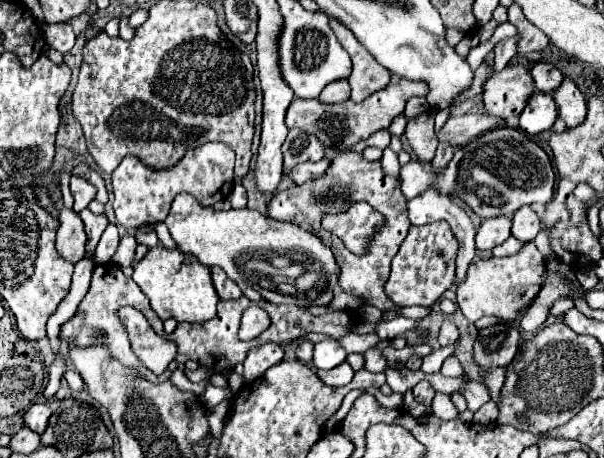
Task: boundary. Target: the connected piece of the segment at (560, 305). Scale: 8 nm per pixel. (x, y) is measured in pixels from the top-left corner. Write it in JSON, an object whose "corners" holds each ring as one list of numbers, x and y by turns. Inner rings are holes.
{"corners":[[560,298,554,303,553,307,550,309,550,315,559,317,572,307,574,307,574,302,571,299]]}

